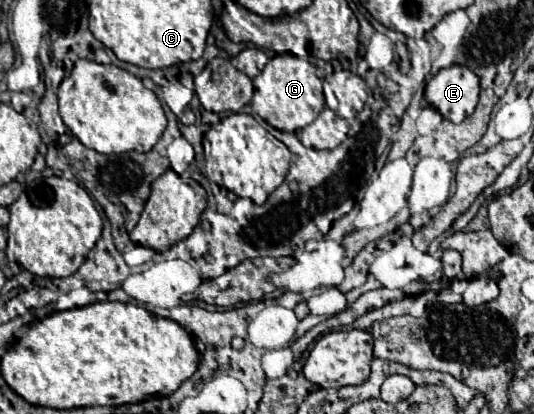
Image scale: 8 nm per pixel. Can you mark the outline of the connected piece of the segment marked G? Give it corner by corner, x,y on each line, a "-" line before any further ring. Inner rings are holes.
292,54
274,56
260,76
254,78
254,88
252,110
276,130
296,132
314,122
324,108
322,80
316,75
316,68
307,59

